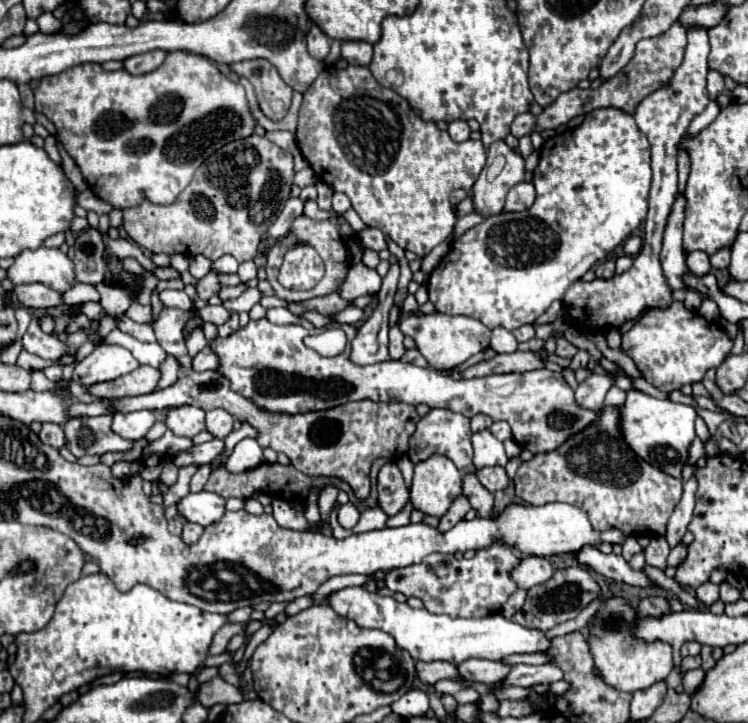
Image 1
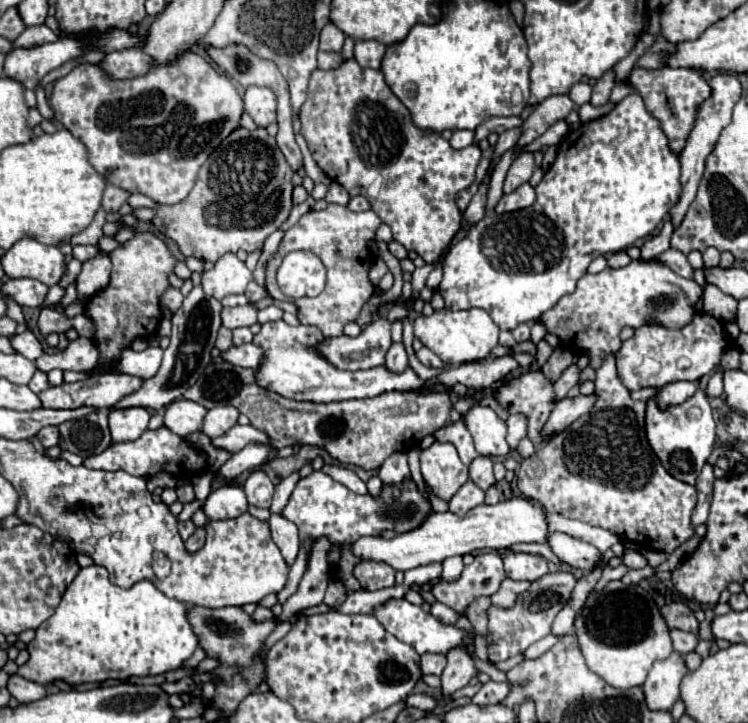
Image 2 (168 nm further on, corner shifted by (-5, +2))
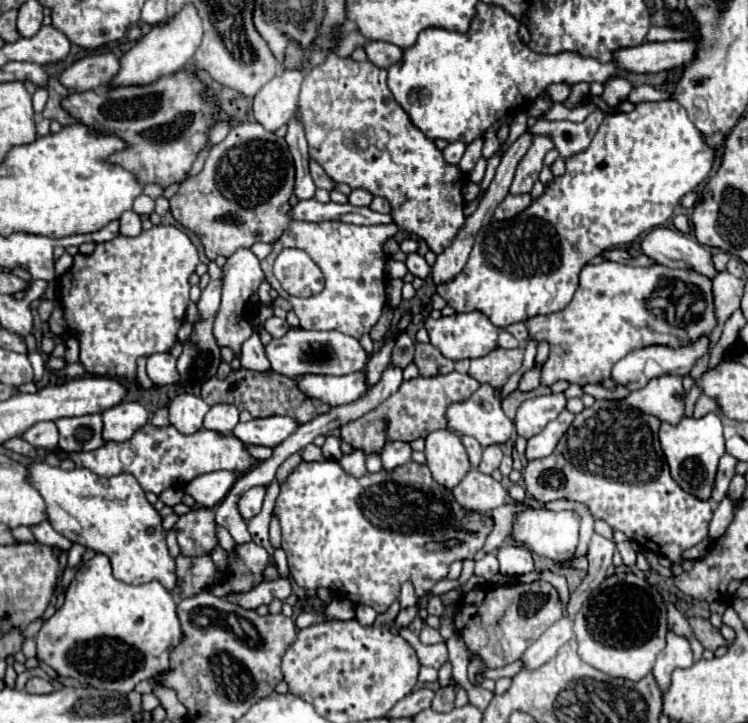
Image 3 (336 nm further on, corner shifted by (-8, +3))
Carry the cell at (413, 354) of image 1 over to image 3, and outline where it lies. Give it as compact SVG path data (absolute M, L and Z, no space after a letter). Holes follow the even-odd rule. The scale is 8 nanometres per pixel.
M415 342L415 360L413 362L419 368L419 374L425 378L449 374L455 364L453 360L445 358L433 344L421 344L421 342Z

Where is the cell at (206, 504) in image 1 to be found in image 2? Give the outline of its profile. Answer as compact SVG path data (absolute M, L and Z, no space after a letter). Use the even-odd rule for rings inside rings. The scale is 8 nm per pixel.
M222 485L222 487L214 489L202 507L204 515L210 521L234 519L234 517L246 513L246 509L248 509L246 495L240 487L234 487L234 485Z

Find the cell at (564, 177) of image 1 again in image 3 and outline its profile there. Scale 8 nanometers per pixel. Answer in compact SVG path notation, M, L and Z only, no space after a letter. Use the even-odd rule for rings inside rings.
M665 100L665 102L643 102L643 104L637 104L637 108L631 112L631 114L607 114L605 120L601 122L597 134L593 136L593 142L591 146L573 156L571 160L567 160L567 172L565 176L561 178L555 178L553 184L547 186L545 194L541 198L537 198L527 210L523 210L519 216L515 216L513 220L503 220L503 222L489 222L483 230L479 230L477 238L475 238L475 244L473 244L473 250L471 250L471 256L463 268L463 272L453 278L451 282L445 282L441 286L437 286L437 294L441 298L447 300L449 306L453 306L457 312L473 312L473 310L479 310L483 312L497 328L507 328L509 324L513 322L525 322L527 318L531 316L537 316L537 314L551 314L551 312L557 312L557 310L563 310L577 286L579 286L579 272L585 264L589 264L597 254L601 254L603 250L609 250L609 248L615 248L615 246L625 246L625 244L631 244L641 232L647 232L651 228L657 228L661 226L665 220L669 220L675 212L675 208L679 206L681 198L695 190L713 170L715 166L715 150L705 142L705 136L695 128L695 124L687 118L687 112L685 108L677 102L677 100Z

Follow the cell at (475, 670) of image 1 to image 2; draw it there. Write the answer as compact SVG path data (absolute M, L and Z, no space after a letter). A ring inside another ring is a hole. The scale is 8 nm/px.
M452 649L446 657L448 657L448 665L442 673L442 693L452 695L454 691L466 687L470 679L478 675L478 669L474 657L470 657L462 649Z

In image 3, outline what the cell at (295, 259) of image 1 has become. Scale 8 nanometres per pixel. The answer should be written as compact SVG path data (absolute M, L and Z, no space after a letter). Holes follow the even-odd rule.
M283 250L275 260L273 272L283 290L287 290L291 296L307 298L319 294L323 288L321 270L301 250Z

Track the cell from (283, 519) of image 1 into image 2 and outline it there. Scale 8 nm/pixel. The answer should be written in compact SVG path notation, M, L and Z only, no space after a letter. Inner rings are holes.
M270 515L270 529L272 529L272 539L282 551L286 563L292 565L298 555L298 543L300 543L298 527L292 521L286 521L286 517L282 515Z

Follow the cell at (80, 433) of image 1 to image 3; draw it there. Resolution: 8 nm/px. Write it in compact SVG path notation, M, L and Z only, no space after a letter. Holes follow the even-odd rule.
M87 414L79 418L61 418L55 422L59 428L59 446L65 452L95 450L105 444L101 436L101 414Z

